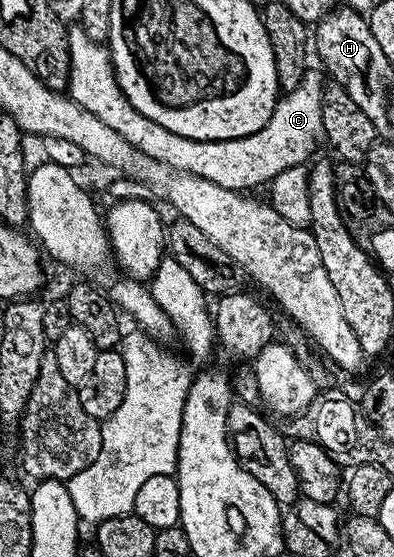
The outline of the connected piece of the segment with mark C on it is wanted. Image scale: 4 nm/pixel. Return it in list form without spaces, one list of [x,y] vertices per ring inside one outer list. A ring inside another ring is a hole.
[[[82,27],[68,28],[67,38],[71,48],[71,100],[85,111],[97,115],[101,123],[113,127],[113,131],[121,134],[133,147],[180,173],[192,173],[226,189],[251,191],[254,185],[266,186],[278,173],[289,167],[306,164],[315,143],[322,140],[321,107],[325,75],[320,68],[306,69],[299,85],[280,98],[274,107],[271,122],[261,127],[261,131],[228,141],[194,141],[165,131],[165,127],[153,123],[153,119],[141,115],[131,106],[119,90],[115,66],[111,63],[106,44],[89,39]]]

